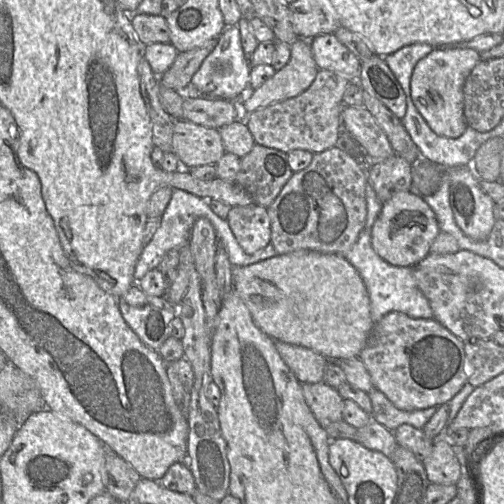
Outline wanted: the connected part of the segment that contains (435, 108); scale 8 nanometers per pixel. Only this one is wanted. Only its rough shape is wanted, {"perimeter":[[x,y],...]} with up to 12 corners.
{"perimeter":[[435,49],[415,65],[413,103],[441,137],[466,130],[463,87],[479,53]]}

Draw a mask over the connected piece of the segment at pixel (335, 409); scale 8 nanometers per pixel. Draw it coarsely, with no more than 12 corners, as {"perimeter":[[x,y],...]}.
{"perimeter":[[324,381],[301,385],[324,428],[343,419],[343,398]]}

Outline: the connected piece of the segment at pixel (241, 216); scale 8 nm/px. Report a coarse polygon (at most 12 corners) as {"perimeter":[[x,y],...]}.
{"perimeter":[[234,206],[226,220],[246,254],[271,243],[265,207]]}

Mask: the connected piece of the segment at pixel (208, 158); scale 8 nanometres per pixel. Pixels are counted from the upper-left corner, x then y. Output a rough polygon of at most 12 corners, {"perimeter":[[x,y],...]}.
{"perimeter":[[174,121],[172,152],[185,169],[225,154],[218,129]]}

